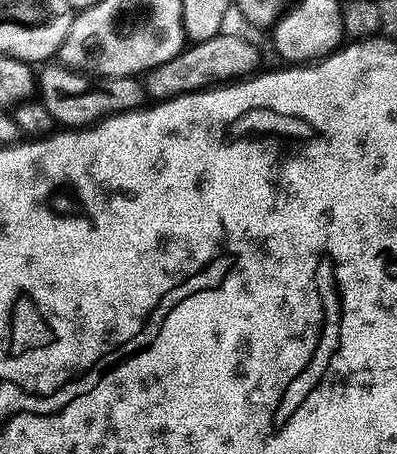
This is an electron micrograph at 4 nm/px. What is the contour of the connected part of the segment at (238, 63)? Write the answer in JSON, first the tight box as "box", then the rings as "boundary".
{"box":[142,34,261,102],"boundary":[[[236,34],[233,40],[219,40],[215,36],[212,44],[206,41],[181,50],[170,62],[162,62],[162,66],[152,68],[146,73],[142,85],[147,95],[153,101],[163,102],[191,93],[203,93],[213,86],[228,86],[251,77],[261,67],[261,49],[254,46],[253,41],[248,38],[240,44],[243,38],[245,37],[240,34]]]}

